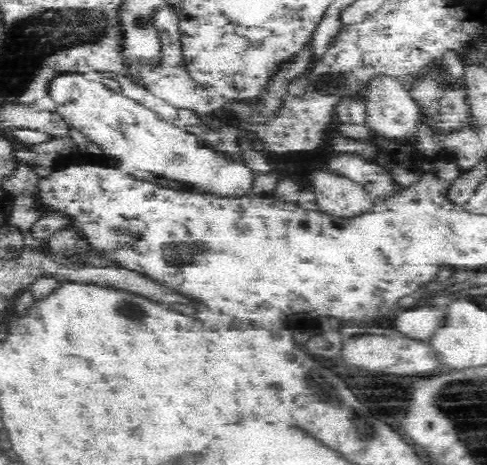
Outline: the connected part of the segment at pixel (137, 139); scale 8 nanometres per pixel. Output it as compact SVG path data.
M80 74L59 75L56 80L52 80L47 96L47 103L56 110L66 125L72 126L72 133L81 144L89 146L94 152L102 150L113 161L118 160L118 162L132 164L136 170L150 172L157 180L166 178L170 182L176 182L178 188L196 190L200 194L210 194L216 198L236 200L236 198L248 196L254 189L257 173L253 170L246 168L242 163L230 157L222 158L220 152L204 144L196 136L177 128L171 121L162 119L157 112L146 108L143 104L109 90L95 77Z

